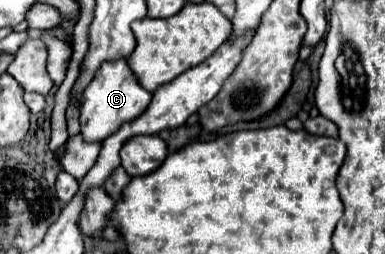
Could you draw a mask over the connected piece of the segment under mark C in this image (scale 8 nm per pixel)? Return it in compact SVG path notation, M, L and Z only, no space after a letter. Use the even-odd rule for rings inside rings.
M117 59L113 63L103 63L101 71L91 79L89 87L83 91L83 103L81 103L81 135L87 141L107 139L121 123L131 121L139 117L147 105L151 103L151 93L145 91L139 83L133 71L127 65L127 59Z

